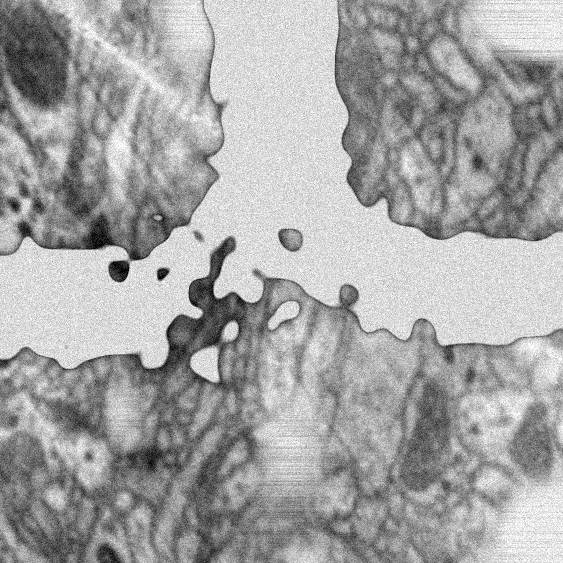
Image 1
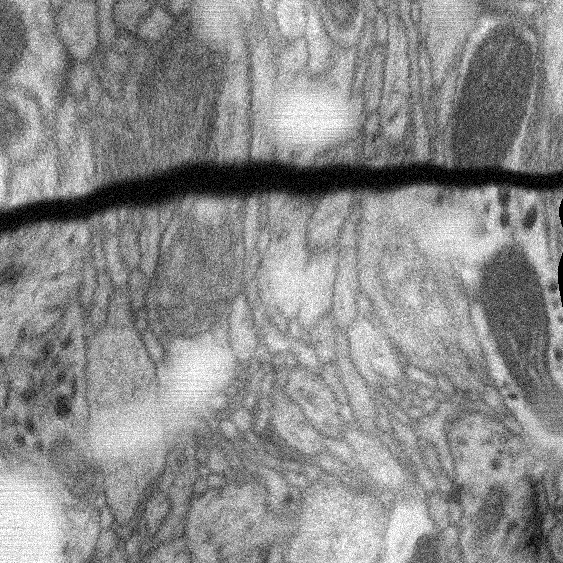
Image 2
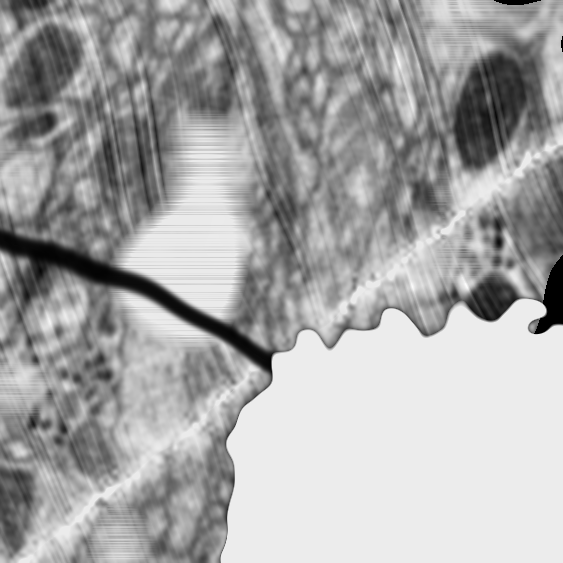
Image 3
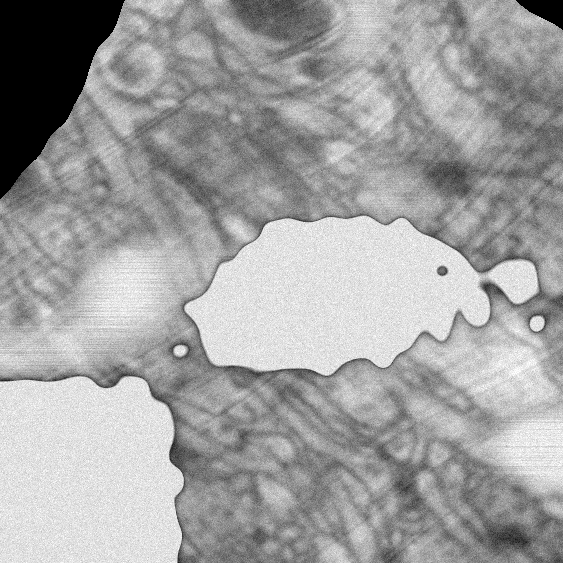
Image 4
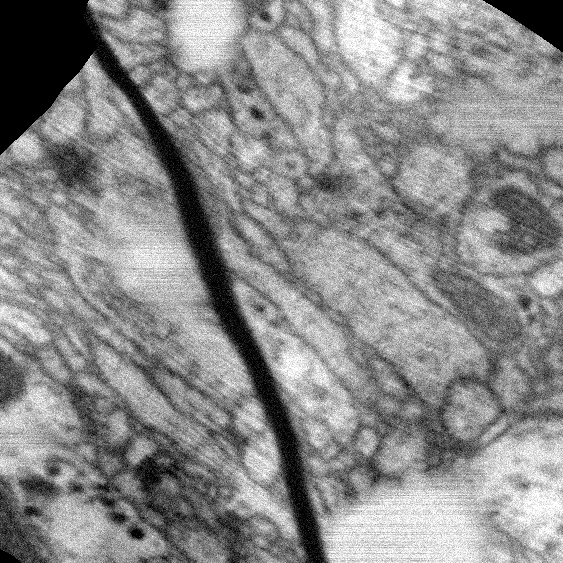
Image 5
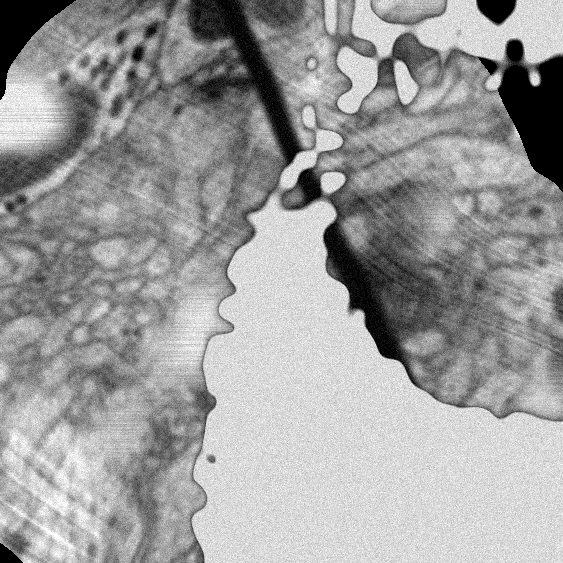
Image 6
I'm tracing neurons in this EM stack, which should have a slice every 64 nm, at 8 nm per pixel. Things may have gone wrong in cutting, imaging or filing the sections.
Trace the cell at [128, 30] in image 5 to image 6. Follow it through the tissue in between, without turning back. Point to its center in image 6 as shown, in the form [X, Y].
[504, 249]

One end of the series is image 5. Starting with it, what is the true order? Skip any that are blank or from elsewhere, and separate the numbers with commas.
5, 1, 4, 3, 2, 6

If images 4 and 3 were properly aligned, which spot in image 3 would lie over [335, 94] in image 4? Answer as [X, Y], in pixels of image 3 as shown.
[48, 149]

